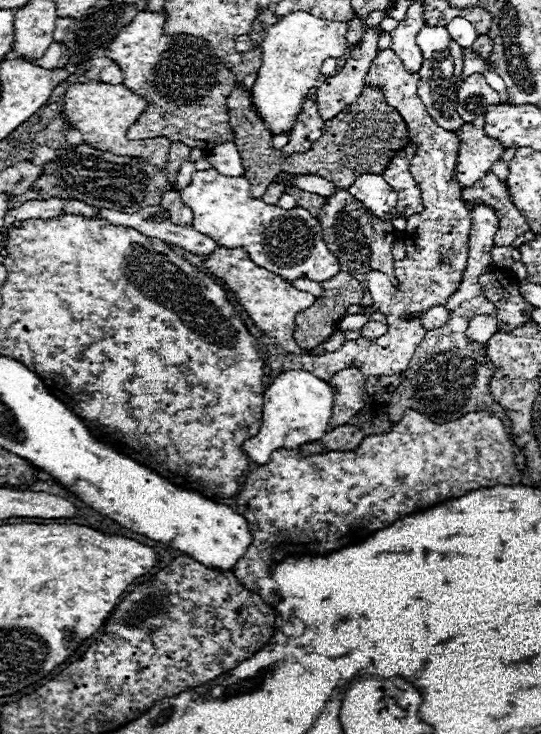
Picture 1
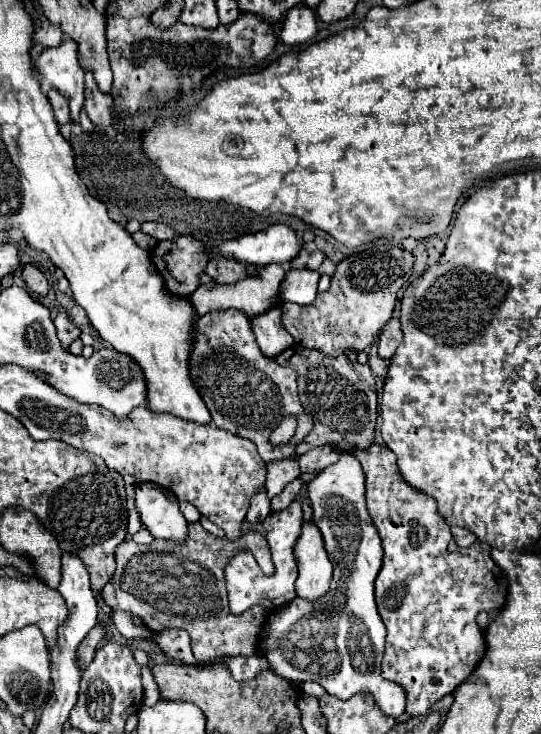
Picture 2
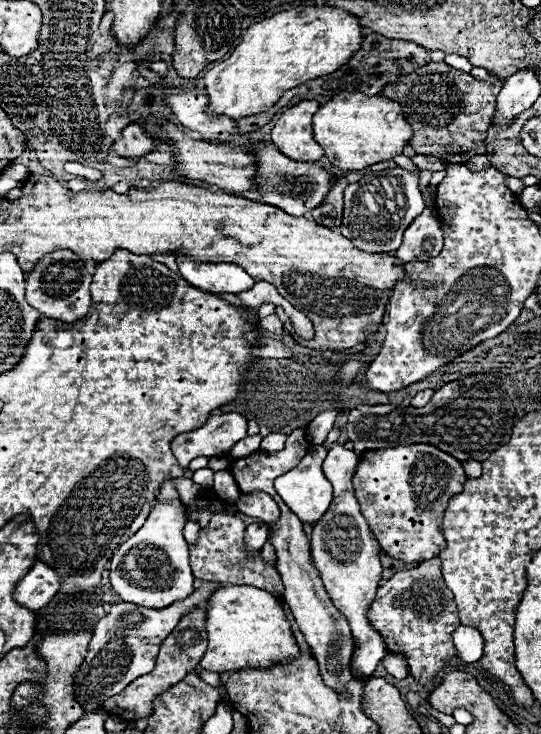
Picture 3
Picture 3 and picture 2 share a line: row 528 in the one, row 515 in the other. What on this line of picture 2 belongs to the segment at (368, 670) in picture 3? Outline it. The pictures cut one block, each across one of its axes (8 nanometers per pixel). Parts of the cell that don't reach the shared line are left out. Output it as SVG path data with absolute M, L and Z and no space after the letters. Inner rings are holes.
M342 454L338 462L326 466L314 480L308 482L308 498L314 510L314 524L320 528L324 538L324 548L330 556L330 562L334 564L332 586L330 592L314 604L302 598L294 598L292 602L284 604L284 608L278 608L274 614L270 614L266 628L262 630L262 640L260 640L262 654L270 662L272 670L290 682L306 682L306 680L318 682L328 694L340 700L346 700L356 692L368 692L374 696L376 704L382 708L384 714L398 718L404 714L406 692L398 688L394 682L388 682L380 676L386 628L376 610L374 580L382 566L382 542L366 510L364 472L360 468L360 462L352 454Z

